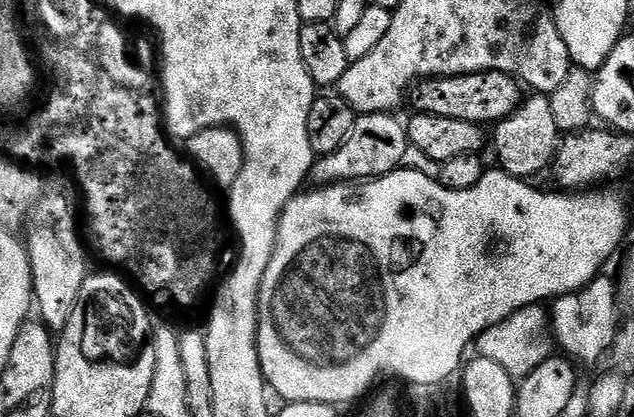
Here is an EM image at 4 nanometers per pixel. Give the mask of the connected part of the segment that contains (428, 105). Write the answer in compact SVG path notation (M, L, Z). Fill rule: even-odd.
M484 70L457 77L421 79L411 87L408 102L418 112L488 126L500 122L517 109L522 101L520 90L519 81L510 75L497 70Z

